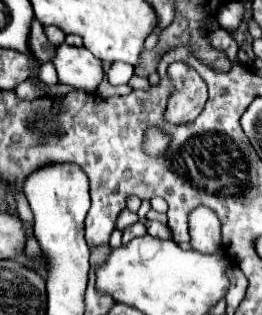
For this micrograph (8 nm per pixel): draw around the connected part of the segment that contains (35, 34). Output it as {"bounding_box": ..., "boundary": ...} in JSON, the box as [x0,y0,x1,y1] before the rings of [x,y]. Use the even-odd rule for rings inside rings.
{"bounding_box":[28,20,56,62],"boundary":[[[32,20],[32,26],[30,26],[28,46],[30,46],[32,54],[34,54],[36,58],[40,58],[40,62],[48,62],[48,60],[52,60],[54,50],[56,50],[56,46],[52,46],[52,44],[48,42],[48,38],[44,36],[44,28],[42,28],[42,24],[36,22],[36,20]]]}

